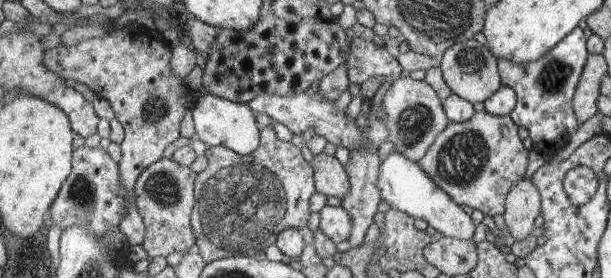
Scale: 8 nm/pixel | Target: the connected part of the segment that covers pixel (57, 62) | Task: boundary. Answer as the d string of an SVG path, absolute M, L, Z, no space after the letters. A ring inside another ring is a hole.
M129 23L111 35L83 40L79 45L59 45L43 54L47 71L63 79L85 84L95 96L106 99L114 110L116 119L125 128L126 137L120 144L121 183L127 189L125 203L129 205L119 227L131 245L143 245L146 223L137 207L136 183L143 171L163 158L165 149L179 137L181 123L192 107L191 90L171 73L172 51L155 33L145 33Z

